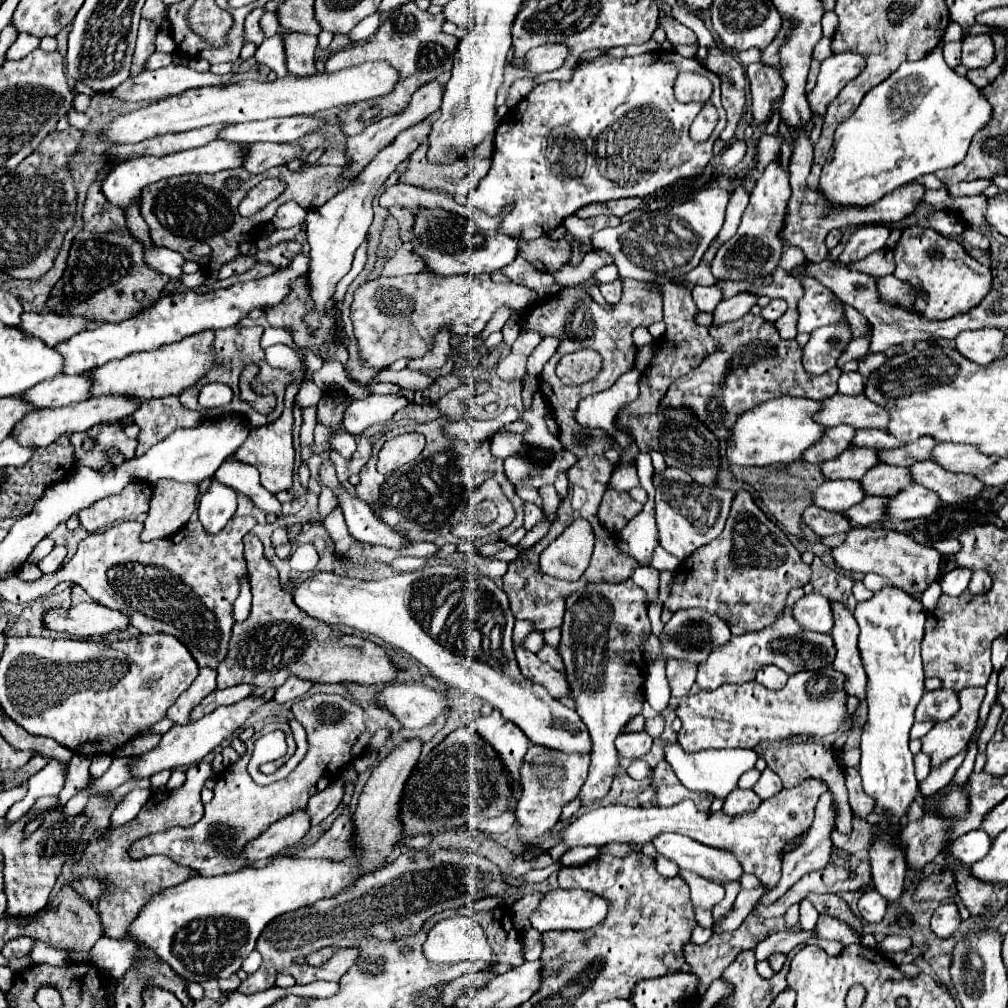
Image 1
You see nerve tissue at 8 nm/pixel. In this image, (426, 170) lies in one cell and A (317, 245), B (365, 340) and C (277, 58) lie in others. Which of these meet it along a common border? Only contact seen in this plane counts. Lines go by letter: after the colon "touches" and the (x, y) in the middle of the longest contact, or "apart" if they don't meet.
A: touches (417, 148)
B: apart
C: apart

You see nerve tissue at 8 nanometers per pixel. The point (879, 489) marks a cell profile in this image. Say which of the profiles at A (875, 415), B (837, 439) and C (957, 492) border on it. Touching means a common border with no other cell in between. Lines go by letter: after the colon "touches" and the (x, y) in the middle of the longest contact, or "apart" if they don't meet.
A: apart
B: apart
C: touches (909, 475)

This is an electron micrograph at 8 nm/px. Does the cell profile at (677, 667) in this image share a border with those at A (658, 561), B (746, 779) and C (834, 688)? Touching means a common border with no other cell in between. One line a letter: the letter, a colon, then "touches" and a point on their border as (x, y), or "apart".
A: apart
B: apart
C: touches (685, 696)

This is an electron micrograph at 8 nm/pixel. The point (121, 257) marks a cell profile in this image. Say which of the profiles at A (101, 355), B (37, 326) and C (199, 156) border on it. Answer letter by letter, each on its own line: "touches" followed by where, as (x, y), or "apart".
A: touches (128, 317)
B: touches (68, 316)
C: touches (105, 196)

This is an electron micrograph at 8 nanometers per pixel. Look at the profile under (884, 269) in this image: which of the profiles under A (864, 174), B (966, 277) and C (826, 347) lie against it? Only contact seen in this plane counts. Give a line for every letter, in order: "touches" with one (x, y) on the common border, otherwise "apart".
A: apart
B: touches (894, 261)
C: apart

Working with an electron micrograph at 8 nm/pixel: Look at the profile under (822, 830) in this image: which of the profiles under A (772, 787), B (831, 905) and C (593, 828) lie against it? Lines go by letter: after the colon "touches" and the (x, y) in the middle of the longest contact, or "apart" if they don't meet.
A: apart
B: apart
C: touches (814, 813)

